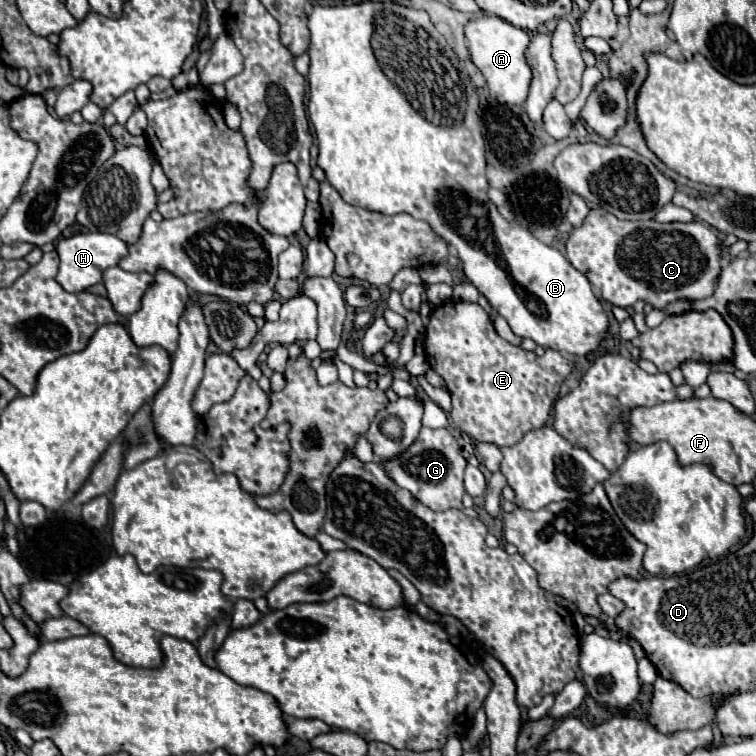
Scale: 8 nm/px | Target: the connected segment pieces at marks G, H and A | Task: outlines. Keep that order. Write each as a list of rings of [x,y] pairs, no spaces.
[[[422,428],[416,442],[404,450],[400,456],[386,460],[380,464],[388,478],[408,490],[416,500],[420,500],[424,506],[428,506],[434,512],[444,512],[450,508],[462,508],[462,496],[464,496],[464,468],[466,460],[460,454],[460,446],[456,438],[446,428]]]
[[[86,232],[86,234],[74,234],[70,238],[58,240],[56,252],[58,252],[58,258],[60,258],[60,270],[56,274],[56,282],[66,292],[82,292],[88,286],[98,284],[102,280],[102,270],[116,266],[118,260],[128,254],[128,246],[112,234]]]
[[[498,16],[472,18],[464,26],[464,34],[468,40],[470,60],[484,74],[486,84],[490,88],[490,96],[496,98],[500,104],[524,104],[532,78],[530,68],[524,60],[524,50],[530,42],[530,36],[522,28],[516,28]]]

